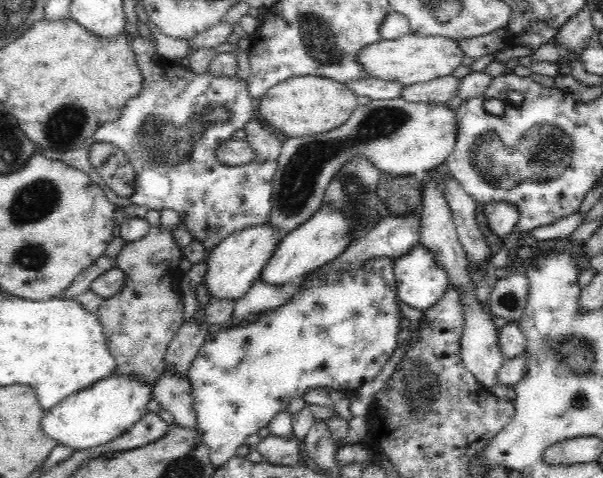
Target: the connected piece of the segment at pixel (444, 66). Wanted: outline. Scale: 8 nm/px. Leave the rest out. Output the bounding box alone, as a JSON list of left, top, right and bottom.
[360,34,464,87]

